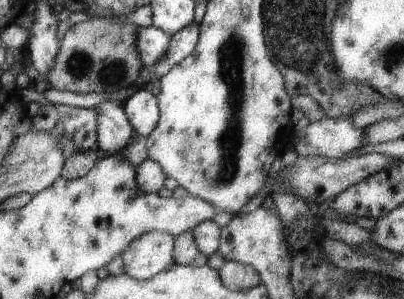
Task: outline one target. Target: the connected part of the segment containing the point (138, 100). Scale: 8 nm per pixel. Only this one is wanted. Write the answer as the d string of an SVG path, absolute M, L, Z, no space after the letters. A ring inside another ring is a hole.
M145 87L138 88L123 103L122 106L131 121L136 134L144 140L150 133L156 130L159 118L158 96L145 90Z

